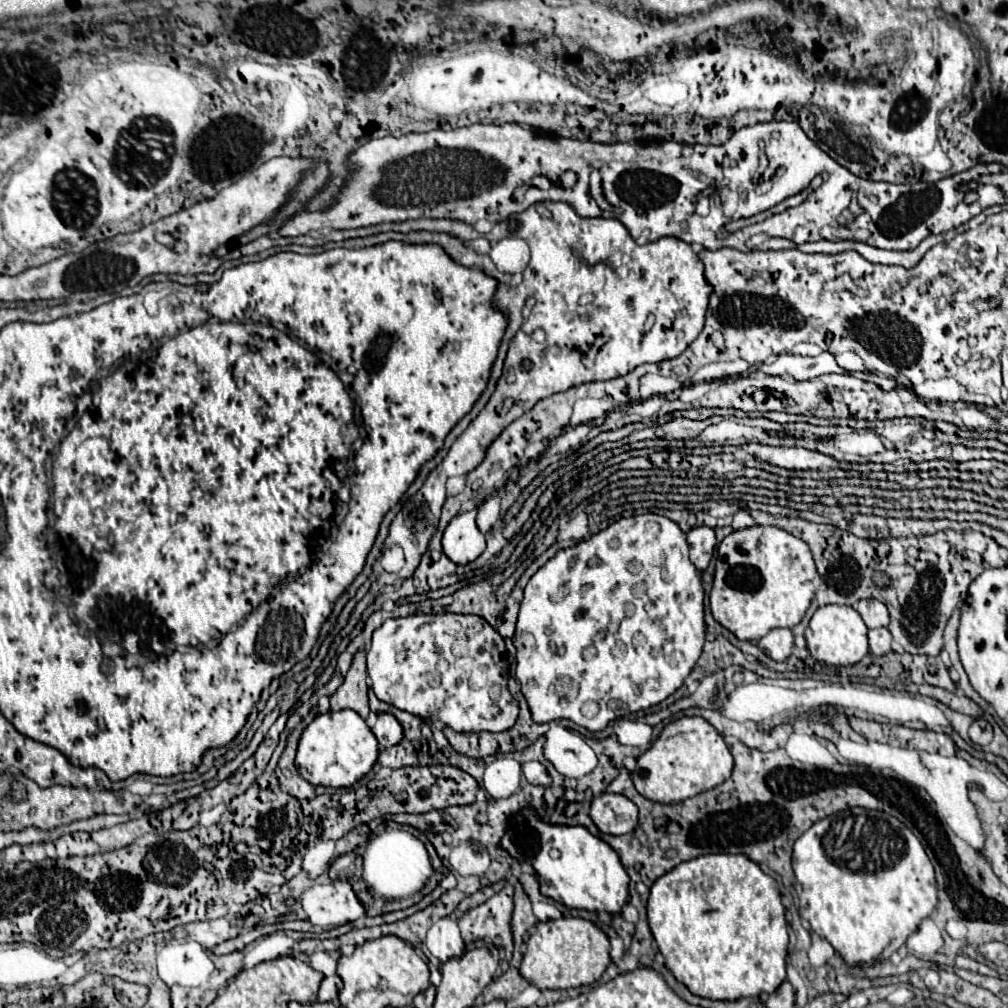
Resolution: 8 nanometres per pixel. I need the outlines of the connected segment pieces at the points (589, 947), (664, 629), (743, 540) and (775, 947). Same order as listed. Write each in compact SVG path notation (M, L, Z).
M562 917L556 921L538 923L536 933L532 933L528 939L528 951L522 959L520 975L526 981L530 981L532 985L536 985L538 989L570 989L570 987L590 985L590 983L598 981L602 977L602 973L606 971L606 967L610 963L608 951L610 951L608 937L592 921L586 921L580 917Z
M644 513L636 515L630 519L620 519L612 523L608 529L600 531L598 535L592 535L590 539L576 543L568 549L558 551L544 567L536 571L536 575L528 581L524 589L524 599L520 603L520 613L518 613L518 625L516 625L516 635L514 635L514 645L518 649L516 655L516 677L522 685L522 695L528 701L532 719L536 723L550 723L554 719L570 719L576 725L582 725L590 731L602 731L608 723L614 719L636 713L642 709L648 709L652 705L662 703L666 697L670 697L676 689L682 687L684 679L690 675L692 667L696 665L702 647L704 647L704 589L700 581L700 571L690 563L688 559L688 543L686 535L680 531L680 527L654 513Z
M762 525L734 531L728 537L724 537L724 541L718 545L714 587L710 591L712 617L742 641L758 641L762 639L762 635L766 635L770 629L776 629L776 627L792 629L802 621L806 609L814 599L816 577L818 573L816 573L810 547L802 539L778 527L762 527Z
M700 855L696 859L684 861L666 875L662 875L650 889L650 899L648 899L648 923L650 931L658 943L660 953L666 959L666 967L674 973L674 977L688 987L690 993L706 999L718 999L718 1001L736 1001L742 997L756 997L760 993L770 993L780 987L780 983L786 979L786 955L788 955L788 923L784 917L784 905L780 901L780 891L778 883L766 875L754 861L750 861L746 855Z

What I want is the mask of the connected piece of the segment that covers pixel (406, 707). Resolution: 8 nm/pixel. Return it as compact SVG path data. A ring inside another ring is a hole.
M442 613L442 615L410 615L410 617L400 617L400 619L388 619L384 621L372 635L372 647L368 651L368 677L372 679L372 691L374 695L392 705L398 707L402 711L408 711L420 719L432 719L432 721L442 721L444 725L448 725L450 729L458 731L458 733L480 733L480 731L508 731L510 727L514 727L516 719L518 719L518 701L510 695L508 691L508 661L506 661L506 645L504 639L500 637L500 633L496 629L492 629L492 625L478 617L478 615L458 615L458 613Z

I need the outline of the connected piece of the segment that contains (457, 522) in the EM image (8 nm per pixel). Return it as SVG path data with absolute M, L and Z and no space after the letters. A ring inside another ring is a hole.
M476 509L458 513L446 527L442 537L444 553L456 565L472 563L484 549L484 535L476 527Z

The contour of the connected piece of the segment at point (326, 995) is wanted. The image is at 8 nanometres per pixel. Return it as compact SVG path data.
M332 975L332 977L326 977L320 985L320 991L318 991L318 1001L334 1001L338 997L338 991L340 991L340 979L338 975Z

